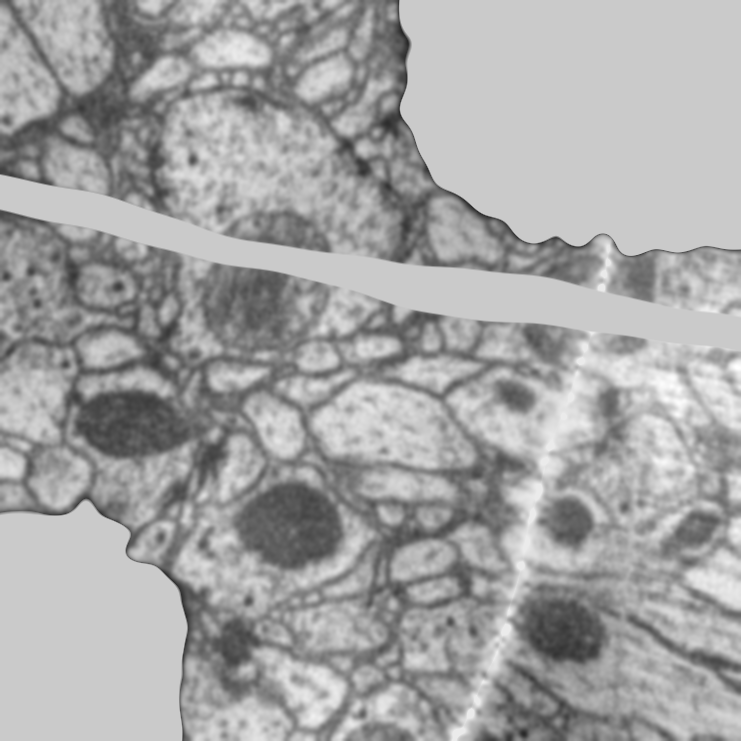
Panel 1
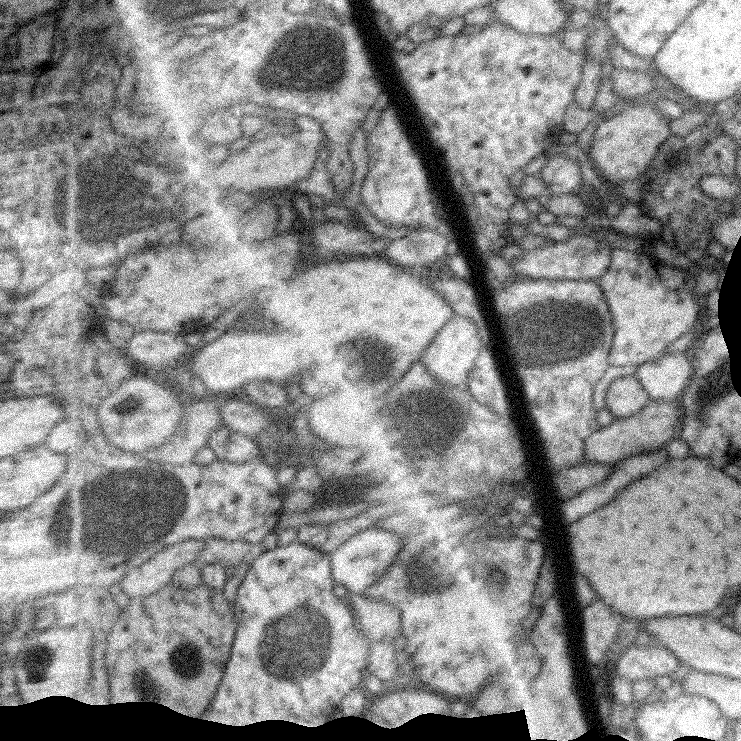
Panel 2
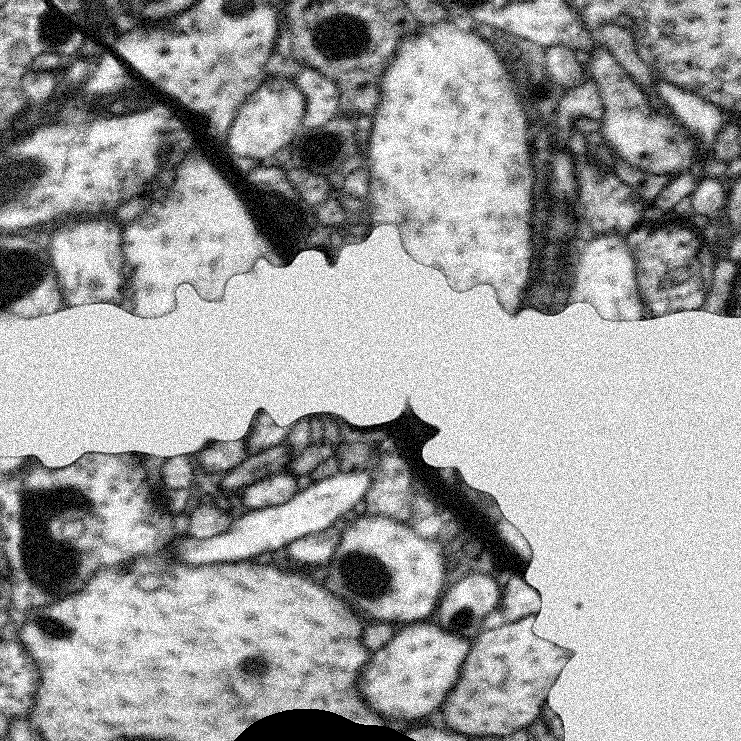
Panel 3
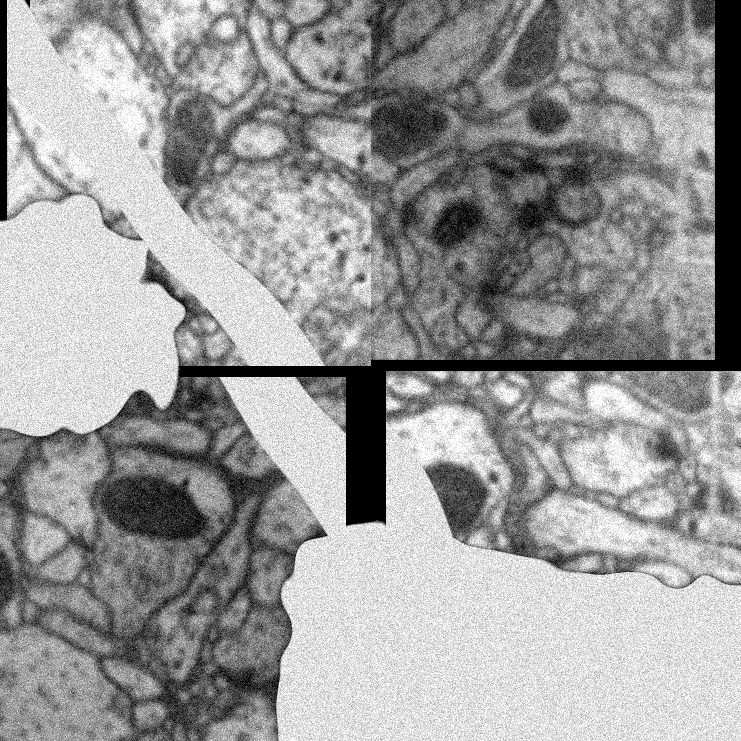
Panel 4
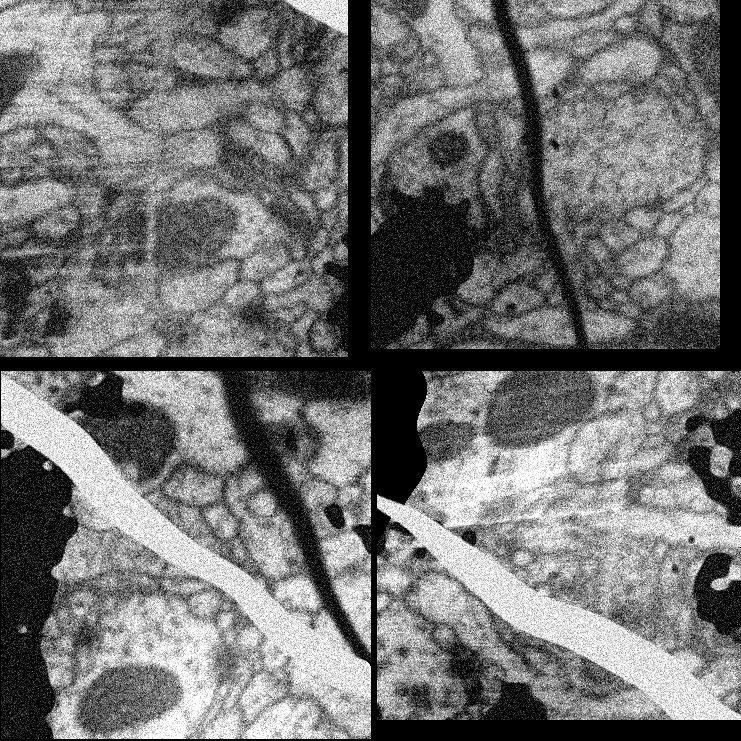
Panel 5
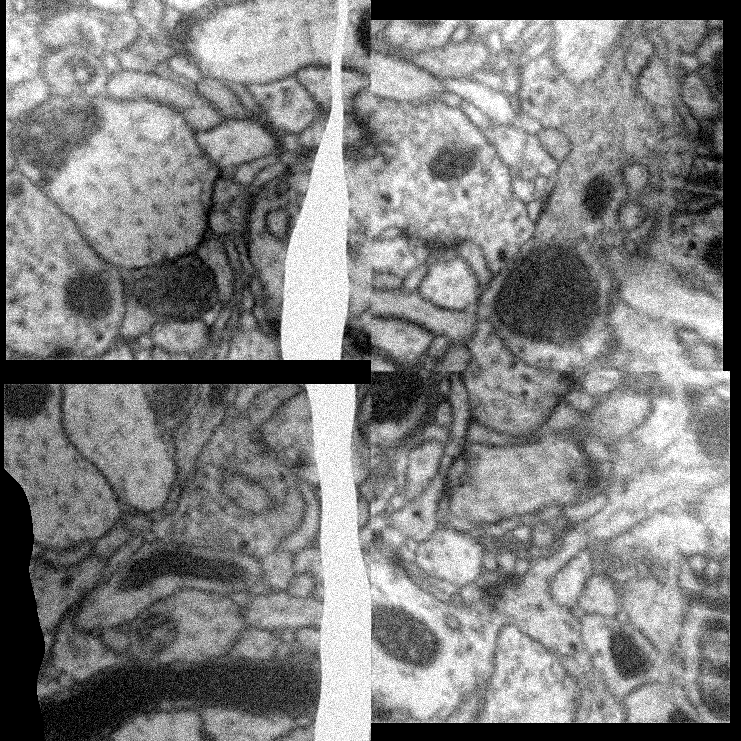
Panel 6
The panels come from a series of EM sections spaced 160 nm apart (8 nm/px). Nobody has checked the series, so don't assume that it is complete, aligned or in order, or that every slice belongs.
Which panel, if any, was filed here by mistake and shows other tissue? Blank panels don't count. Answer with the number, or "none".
3

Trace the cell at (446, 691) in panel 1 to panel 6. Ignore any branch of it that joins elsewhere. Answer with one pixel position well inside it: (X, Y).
(600, 596)

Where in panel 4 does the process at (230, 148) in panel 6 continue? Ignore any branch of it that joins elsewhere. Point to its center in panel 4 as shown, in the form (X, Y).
(138, 683)

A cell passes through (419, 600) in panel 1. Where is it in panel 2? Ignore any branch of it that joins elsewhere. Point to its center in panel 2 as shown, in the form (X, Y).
(229, 446)

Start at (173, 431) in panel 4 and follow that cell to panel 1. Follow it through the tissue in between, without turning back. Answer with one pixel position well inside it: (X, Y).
(104, 350)

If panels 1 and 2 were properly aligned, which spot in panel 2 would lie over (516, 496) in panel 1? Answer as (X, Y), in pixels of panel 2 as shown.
(193, 355)

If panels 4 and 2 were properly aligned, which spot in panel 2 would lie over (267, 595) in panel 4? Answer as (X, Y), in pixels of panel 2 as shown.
(451, 398)

